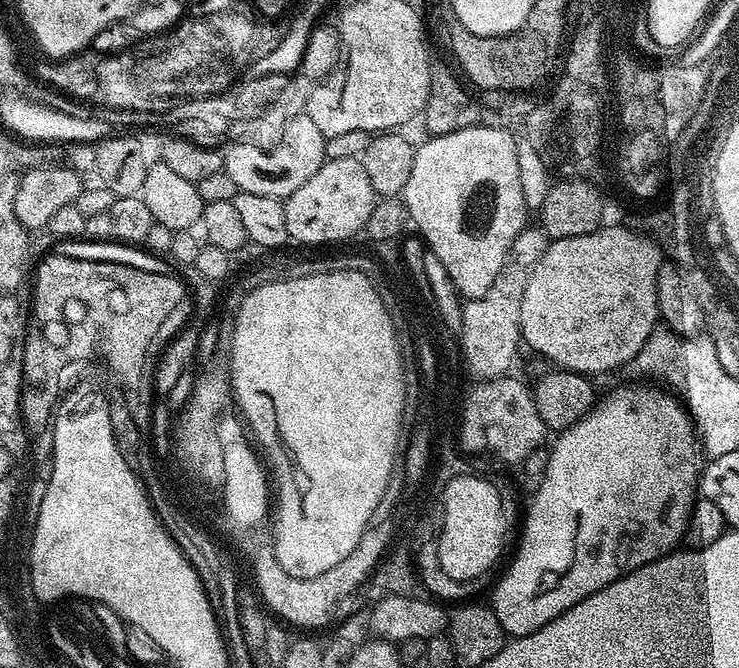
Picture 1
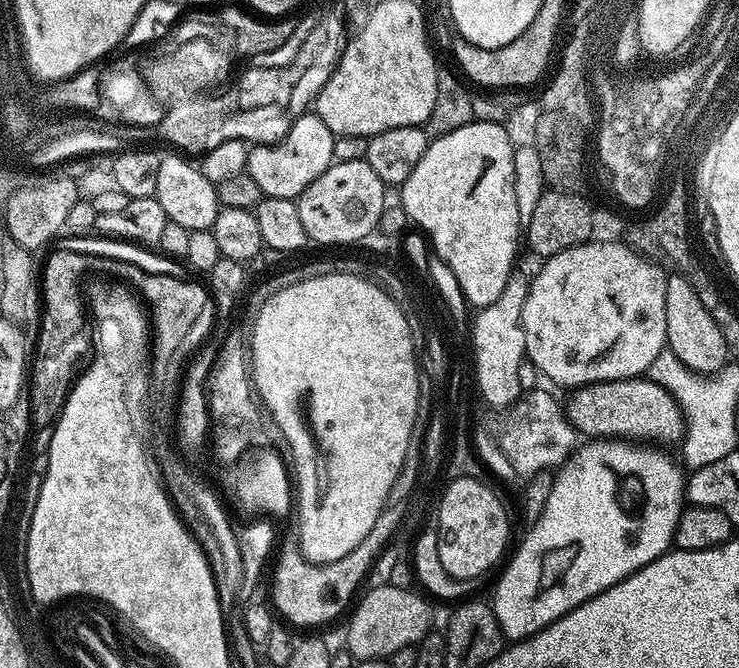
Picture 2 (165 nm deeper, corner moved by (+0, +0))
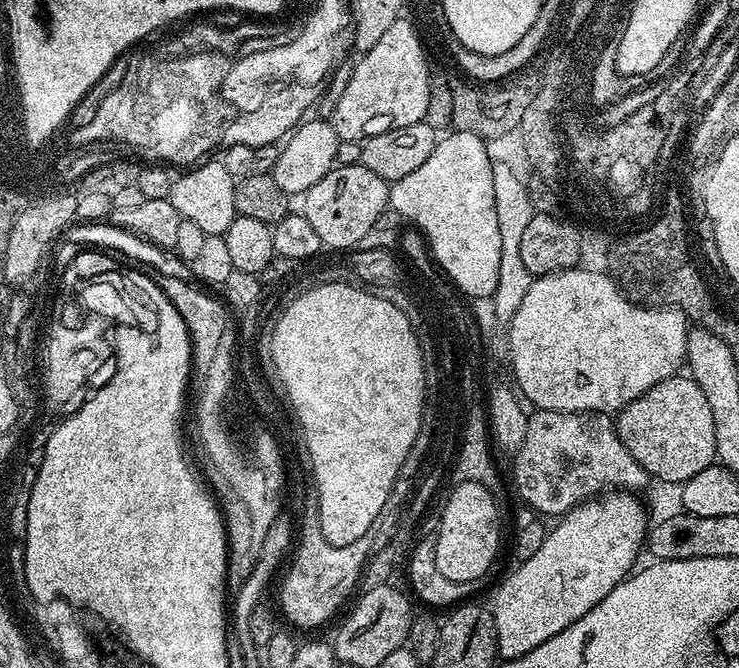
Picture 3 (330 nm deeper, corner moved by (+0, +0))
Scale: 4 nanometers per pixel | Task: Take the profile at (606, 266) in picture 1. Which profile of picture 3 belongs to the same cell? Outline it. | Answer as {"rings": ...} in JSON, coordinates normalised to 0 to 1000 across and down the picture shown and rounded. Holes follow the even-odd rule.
{"rings":[[[781,398],[727,413],[685,491],[693,557],[698,561],[697,579],[716,606],[725,605],[720,608],[731,614],[834,620],[858,596],[880,584],[880,578],[922,555],[928,539],[932,493],[934,479],[924,463],[861,454],[820,409]]]}

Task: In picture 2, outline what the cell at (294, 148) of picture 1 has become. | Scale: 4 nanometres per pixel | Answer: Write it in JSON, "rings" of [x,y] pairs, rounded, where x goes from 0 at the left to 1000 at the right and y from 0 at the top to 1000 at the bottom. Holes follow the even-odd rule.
{"rings":[[[426,171],[406,174],[372,214],[348,214],[336,223],[334,260],[349,272],[357,293],[401,299],[425,266],[434,263],[452,244],[452,213],[447,189]],[[390,195],[390,199],[388,199]]]}

